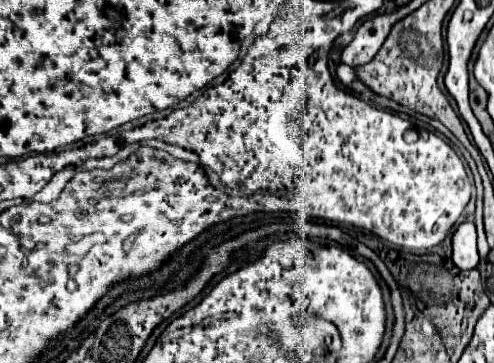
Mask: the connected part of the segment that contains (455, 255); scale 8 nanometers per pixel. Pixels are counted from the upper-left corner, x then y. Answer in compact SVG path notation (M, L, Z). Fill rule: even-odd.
M464 222L452 234L452 262L460 270L472 270L478 266L478 260L476 226L472 222Z

